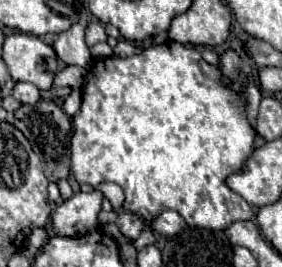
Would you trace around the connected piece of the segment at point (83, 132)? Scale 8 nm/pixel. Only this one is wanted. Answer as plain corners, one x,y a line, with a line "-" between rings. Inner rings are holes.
167,40
137,56
109,56
91,62
85,74
81,110
73,116
71,172
79,184
119,184
125,192
123,210
139,214
147,222
153,222
163,210
175,210
189,226
225,230
233,222
253,218
251,206
225,184
225,178
251,156
253,144
255,130
247,122
243,98
235,98
223,86
219,70
207,64
199,50

